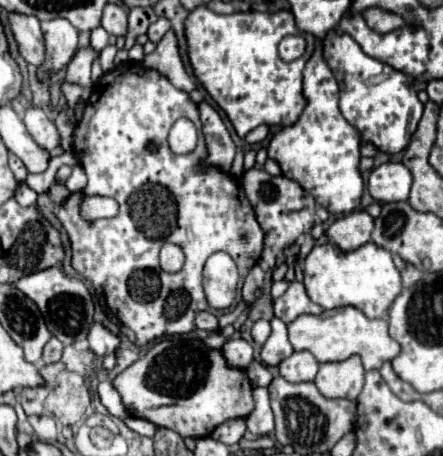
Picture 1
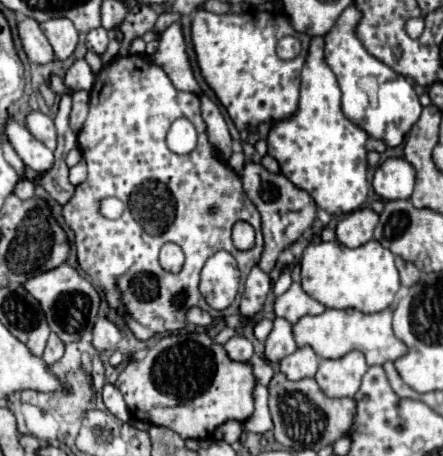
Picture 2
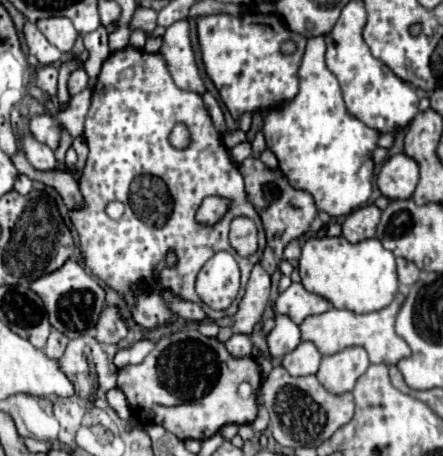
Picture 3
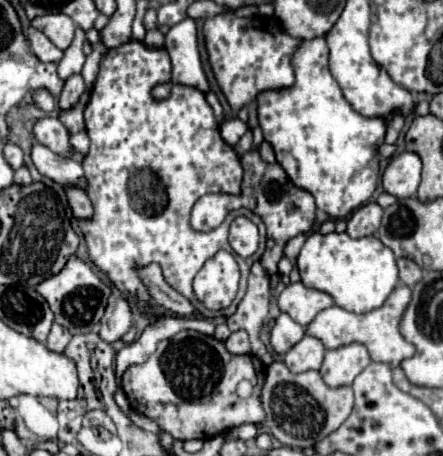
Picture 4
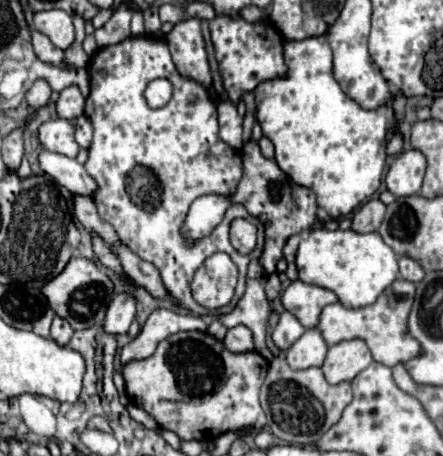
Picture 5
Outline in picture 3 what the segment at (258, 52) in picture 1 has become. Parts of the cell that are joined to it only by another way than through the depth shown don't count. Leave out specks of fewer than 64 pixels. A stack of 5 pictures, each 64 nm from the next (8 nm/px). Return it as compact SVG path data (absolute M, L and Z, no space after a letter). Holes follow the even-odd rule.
M244 13L237 16L230 14L216 14L216 16L204 16L198 18L198 40L200 40L200 48L202 48L202 60L206 66L208 76L212 78L214 86L218 88L226 108L230 110L230 114L234 118L240 118L244 112L256 112L256 110L264 110L266 106L276 106L284 100L290 100L296 96L298 92L298 66L306 48L306 38L300 34L290 32L284 22L280 20L280 16L276 13ZM292 40L296 44L294 54L282 54L280 46L282 42Z

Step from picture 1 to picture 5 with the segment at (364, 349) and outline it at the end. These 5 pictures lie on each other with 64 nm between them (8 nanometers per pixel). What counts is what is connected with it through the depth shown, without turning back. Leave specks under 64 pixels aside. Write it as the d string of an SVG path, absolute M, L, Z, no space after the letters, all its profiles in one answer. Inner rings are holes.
M396 278L392 282L392 286L386 288L378 296L376 304L370 304L364 308L346 308L340 302L330 304L328 308L322 310L318 330L322 332L328 346L338 344L342 340L362 338L362 340L366 340L366 344L372 352L372 358L376 362L386 364L390 368L400 362L408 362L420 354L420 342L414 340L408 332L408 314L410 314L412 302L414 302L414 292L416 292L416 284L412 284L410 280Z

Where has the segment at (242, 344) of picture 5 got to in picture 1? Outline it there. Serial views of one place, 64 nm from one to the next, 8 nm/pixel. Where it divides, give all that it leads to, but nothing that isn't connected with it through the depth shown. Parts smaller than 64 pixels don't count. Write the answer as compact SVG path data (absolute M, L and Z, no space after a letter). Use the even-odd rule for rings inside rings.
M230 338L222 348L226 360L234 368L246 368L252 362L252 344L244 338Z

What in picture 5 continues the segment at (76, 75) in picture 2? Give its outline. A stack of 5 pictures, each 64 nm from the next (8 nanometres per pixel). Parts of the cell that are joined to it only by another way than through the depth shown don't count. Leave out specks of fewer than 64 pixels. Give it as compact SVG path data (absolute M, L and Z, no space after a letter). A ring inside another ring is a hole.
M76 86L64 88L60 92L60 98L56 102L56 112L58 112L58 118L64 118L64 120L74 120L74 118L82 116L84 96L80 94L80 90Z

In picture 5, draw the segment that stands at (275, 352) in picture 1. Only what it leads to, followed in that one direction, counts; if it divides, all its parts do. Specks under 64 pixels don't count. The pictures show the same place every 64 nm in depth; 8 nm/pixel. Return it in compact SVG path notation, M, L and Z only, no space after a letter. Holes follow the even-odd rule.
M284 310L280 314L280 322L276 324L276 328L272 332L272 340L280 350L288 350L302 334L304 334L304 326L296 320L296 316L292 316L290 312Z

